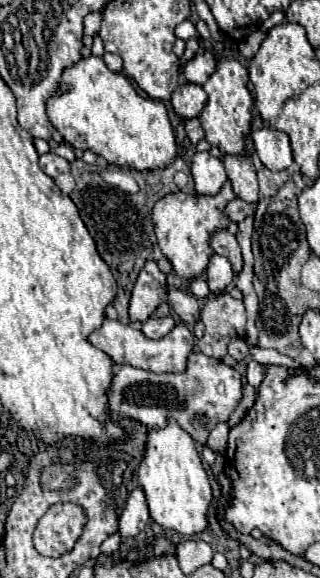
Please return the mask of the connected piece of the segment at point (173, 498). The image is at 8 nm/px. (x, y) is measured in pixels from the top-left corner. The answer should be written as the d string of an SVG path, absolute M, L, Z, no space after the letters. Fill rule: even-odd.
M173 417L167 419L163 429L151 429L147 433L145 455L137 471L137 481L145 493L151 519L163 529L173 529L181 535L195 535L207 527L205 513L211 503L207 473L201 465L195 441Z

